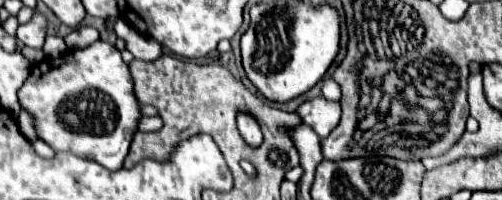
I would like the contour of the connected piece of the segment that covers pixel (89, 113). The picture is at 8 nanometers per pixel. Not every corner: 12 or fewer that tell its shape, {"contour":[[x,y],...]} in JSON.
{"contour":[[106,41],[44,59],[20,107],[54,151],[122,167],[140,105]]}

